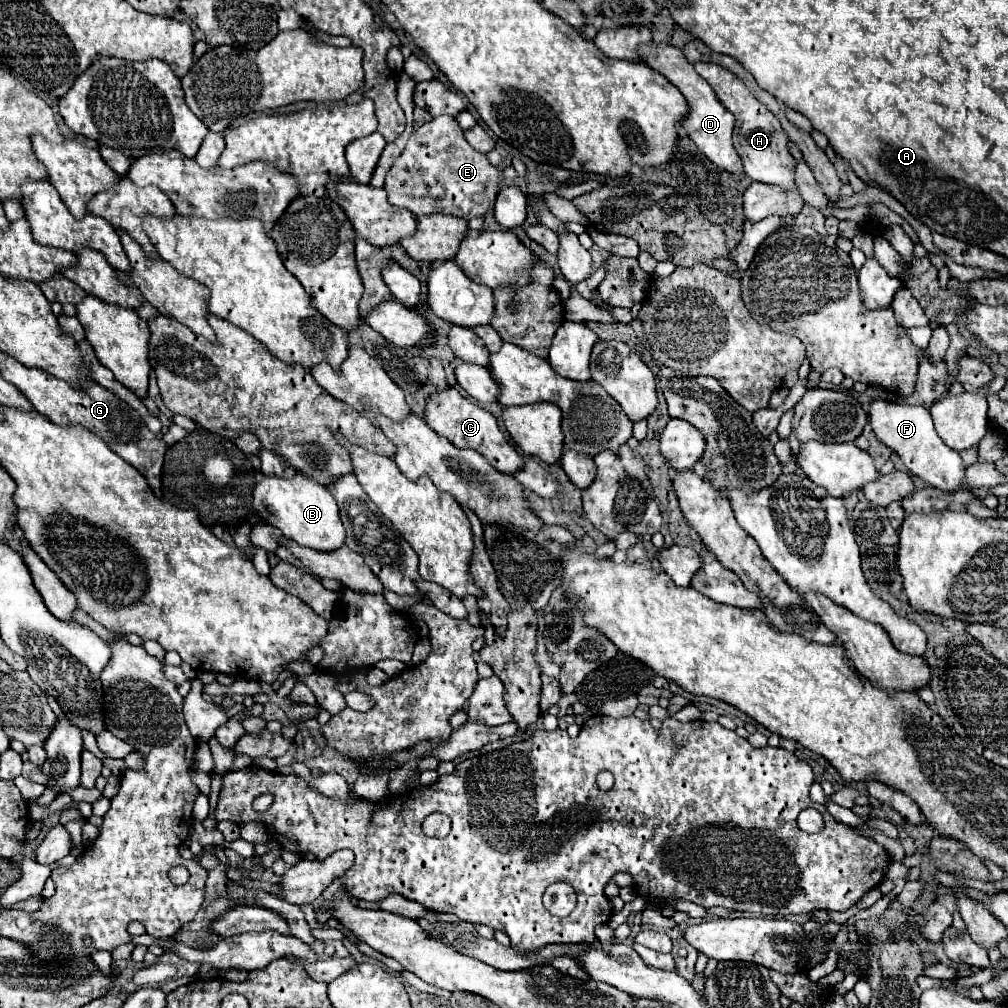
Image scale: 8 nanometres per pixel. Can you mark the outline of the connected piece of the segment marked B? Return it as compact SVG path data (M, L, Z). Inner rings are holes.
M306 473L286 477L286 475L262 475L252 493L252 509L260 517L260 521L280 529L284 537L294 539L304 547L312 547L318 551L332 551L342 547L344 543L344 525L340 521L338 505L330 491L316 483Z

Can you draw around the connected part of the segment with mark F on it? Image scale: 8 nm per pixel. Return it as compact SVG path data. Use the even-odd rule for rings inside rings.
M882 399L873 400L868 410L869 423L872 423L872 429L876 433L876 437L888 445L890 449L894 449L900 459L904 461L904 465L908 467L910 473L918 475L920 479L924 479L928 485L944 491L944 493L952 493L958 489L966 489L968 493L972 493L976 499L984 499L988 495L992 495L992 487L970 487L966 485L966 475L964 475L964 461L960 457L958 451L950 449L936 433L930 411L926 407L918 407L918 405L900 405L900 403L888 403Z

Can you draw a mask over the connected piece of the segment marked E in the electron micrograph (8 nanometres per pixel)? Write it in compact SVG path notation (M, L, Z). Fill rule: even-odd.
M440 115L412 133L402 155L386 173L384 191L388 193L390 203L404 207L418 217L446 213L470 221L472 217L484 217L484 213L494 207L500 191L500 171L484 153L468 145L454 117Z

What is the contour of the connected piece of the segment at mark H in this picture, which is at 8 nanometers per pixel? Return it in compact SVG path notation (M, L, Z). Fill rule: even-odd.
M694 63L694 69L698 75L702 75L722 105L734 113L736 117L736 151L744 161L744 171L752 181L758 183L768 183L768 185L778 185L782 191L792 191L796 187L794 183L794 169L796 169L796 159L792 157L788 143L790 137L782 129L778 117L764 107L764 103L758 103L758 99L750 93L750 89L728 69L716 65L716 63Z

